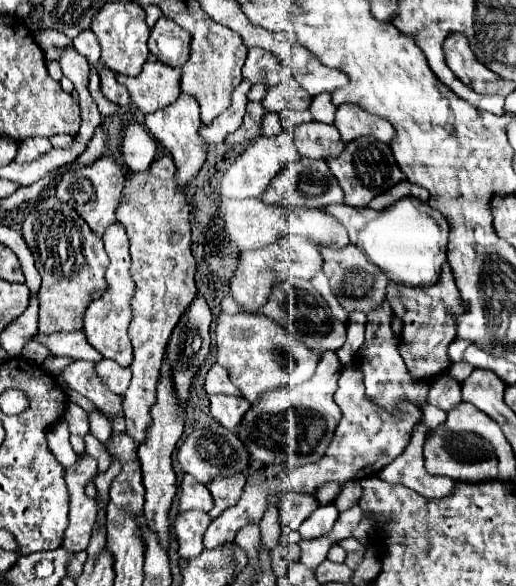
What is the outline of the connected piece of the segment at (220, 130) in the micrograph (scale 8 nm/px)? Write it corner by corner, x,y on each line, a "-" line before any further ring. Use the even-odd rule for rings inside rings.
242,81
232,91
232,103
230,103
230,107
222,115
218,115
210,125
202,125
200,127
198,133
200,133
200,137
206,143
214,143
214,145
222,143
228,133
232,133
232,131
236,131
240,127
242,117
246,113
246,103
248,103
246,95
248,95
248,91
250,91
250,83

